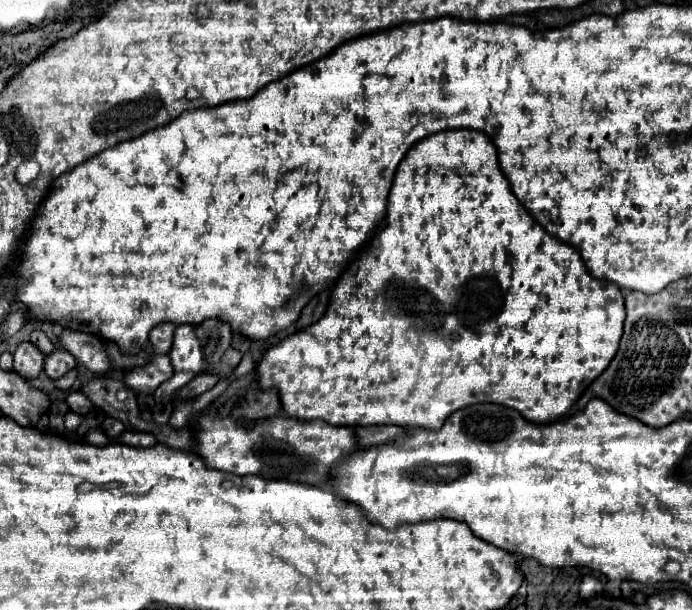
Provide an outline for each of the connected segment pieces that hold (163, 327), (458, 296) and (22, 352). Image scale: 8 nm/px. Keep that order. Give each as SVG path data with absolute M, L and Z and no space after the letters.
M160 323L156 325L152 331L150 331L150 347L156 351L156 353L168 353L170 345L172 345L172 337L174 337L174 329L176 325L174 323Z
M454 129L428 135L418 141L406 157L400 161L392 189L388 193L386 217L374 237L360 249L360 253L348 263L338 281L334 283L330 303L324 315L306 329L300 329L270 347L256 367L256 379L260 389L276 389L280 395L282 411L298 421L322 419L330 425L402 425L402 427L424 427L440 429L444 421L458 409L476 403L498 403L522 413L528 421L548 423L564 415L576 399L588 389L588 385L604 373L612 357L618 351L624 323L624 297L620 287L608 281L590 277L580 261L580 253L556 237L550 237L542 225L538 225L532 215L520 205L504 177L498 153L488 135L474 129Z
M20 343L14 351L14 371L26 379L38 377L44 369L44 353L34 343Z

